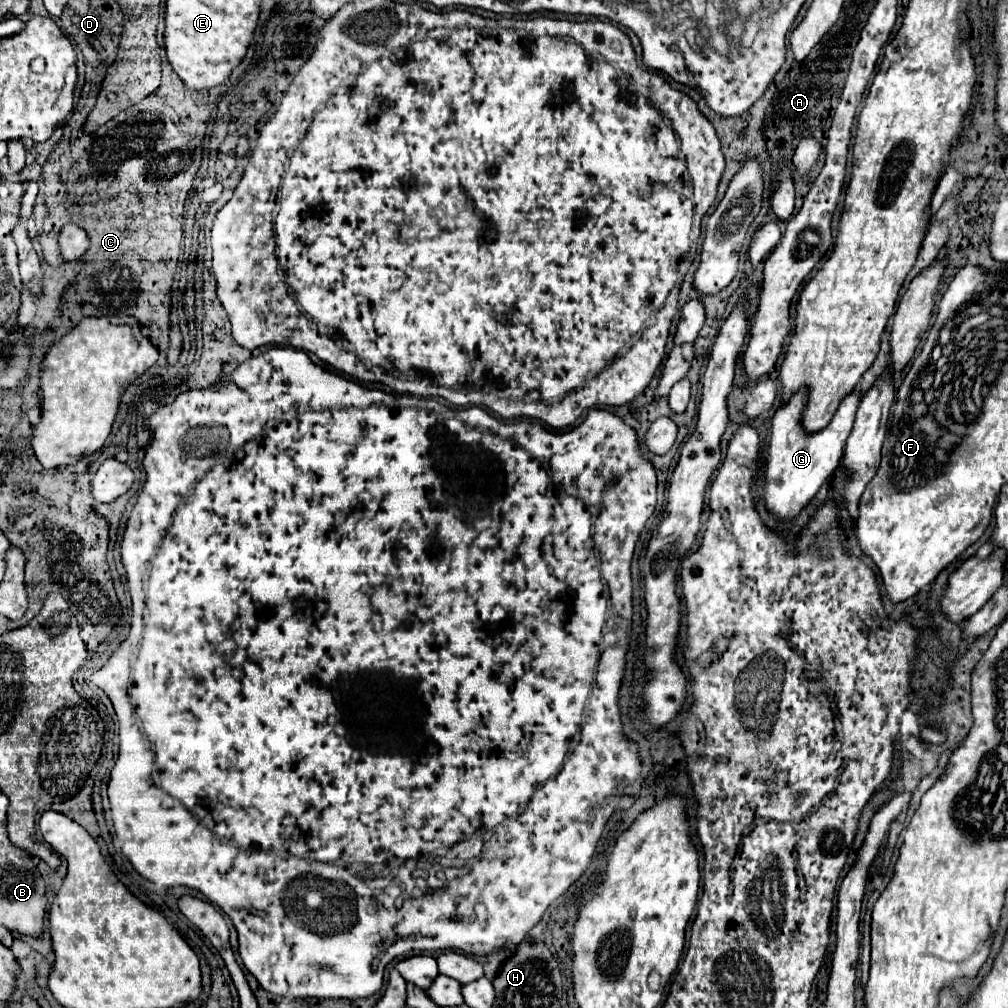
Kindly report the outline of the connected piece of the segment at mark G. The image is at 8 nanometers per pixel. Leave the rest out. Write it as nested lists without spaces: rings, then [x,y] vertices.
[[[800,391],[796,393],[788,405],[782,405],[774,413],[772,421],[772,437],[768,443],[766,453],[766,487],[764,487],[764,505],[766,509],[784,523],[792,523],[800,511],[814,499],[822,483],[836,471],[840,465],[840,457],[846,445],[846,439],[852,431],[856,409],[860,395],[850,393],[838,407],[836,415],[828,423],[826,429],[818,433],[804,433],[800,427],[800,411],[804,409],[806,395]]]

